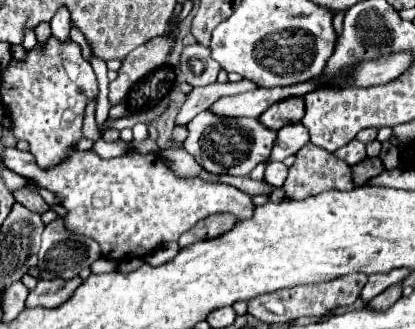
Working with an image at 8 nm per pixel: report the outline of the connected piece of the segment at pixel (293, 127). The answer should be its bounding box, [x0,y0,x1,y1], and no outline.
[272,124,308,160]

